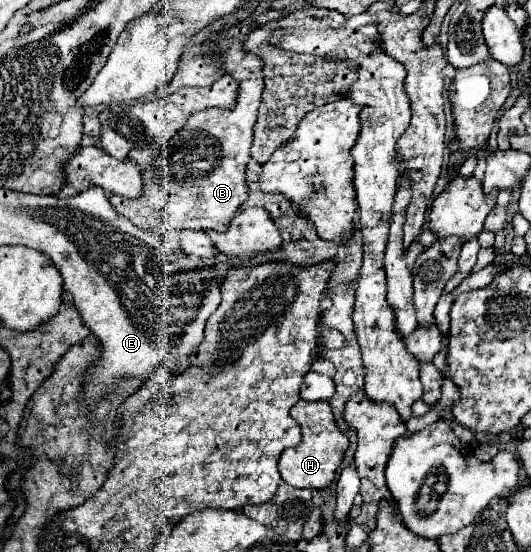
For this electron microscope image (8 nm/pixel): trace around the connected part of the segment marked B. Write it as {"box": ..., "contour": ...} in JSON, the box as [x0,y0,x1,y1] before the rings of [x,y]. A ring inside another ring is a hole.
{"box":[110,40,264,254],"contour":[[[226,40],[222,44],[222,56],[224,68],[230,76],[234,76],[240,82],[238,92],[238,104],[234,110],[220,110],[220,108],[208,108],[198,114],[192,114],[186,126],[170,140],[180,142],[178,148],[172,154],[160,156],[154,164],[140,164],[144,170],[144,194],[136,200],[126,200],[120,196],[110,196],[110,204],[116,208],[118,214],[126,216],[134,226],[140,230],[156,234],[168,252],[182,254],[178,242],[180,230],[228,230],[234,214],[238,208],[248,200],[248,186],[246,186],[246,164],[250,160],[250,142],[252,142],[252,128],[256,124],[256,112],[260,106],[260,96],[264,88],[264,62],[260,56],[244,52],[242,40]]]}

